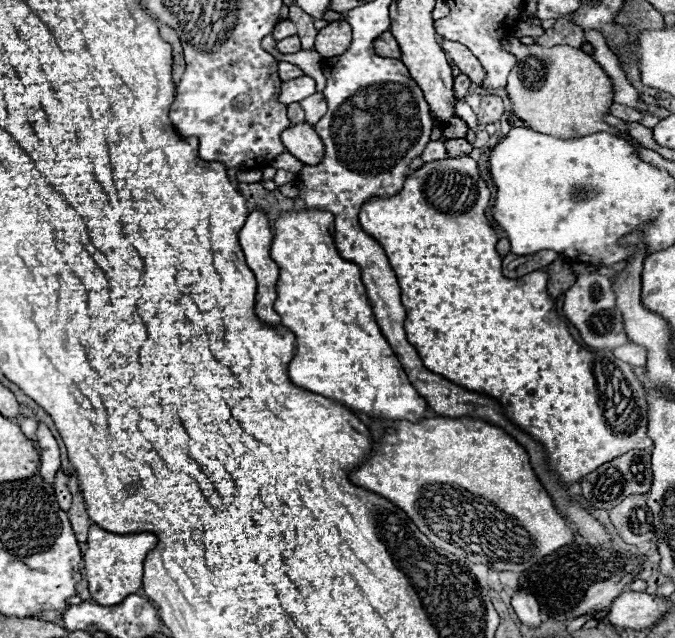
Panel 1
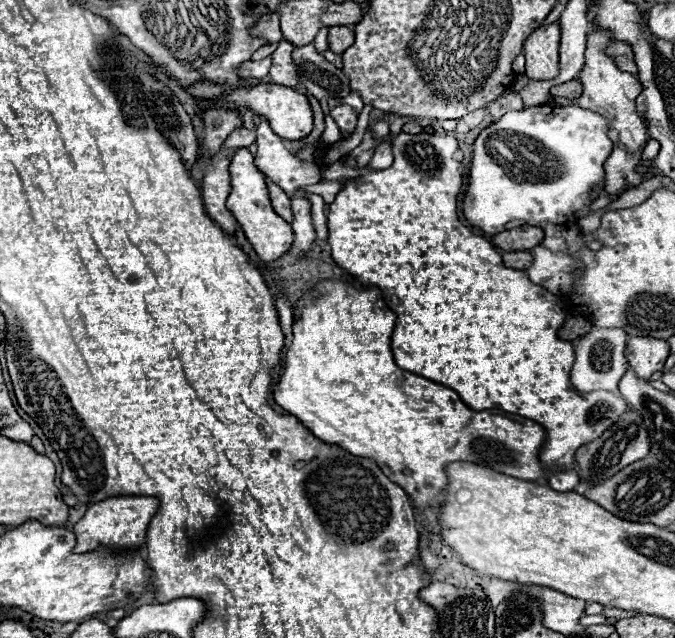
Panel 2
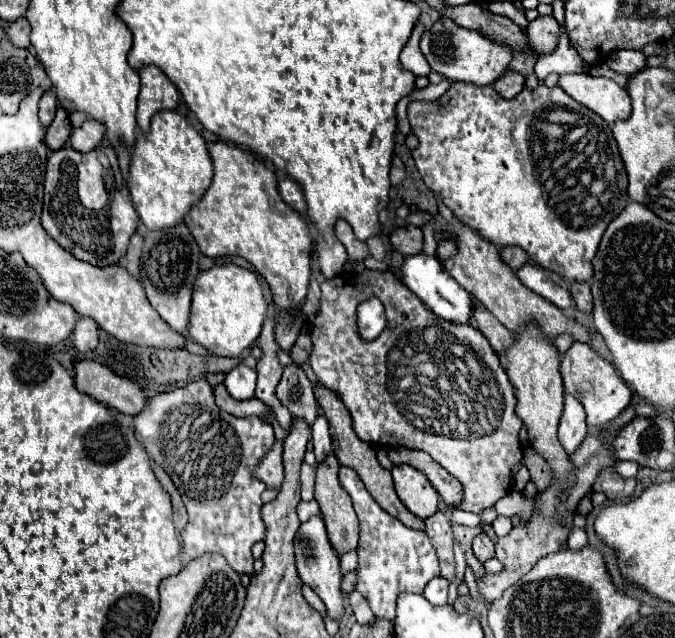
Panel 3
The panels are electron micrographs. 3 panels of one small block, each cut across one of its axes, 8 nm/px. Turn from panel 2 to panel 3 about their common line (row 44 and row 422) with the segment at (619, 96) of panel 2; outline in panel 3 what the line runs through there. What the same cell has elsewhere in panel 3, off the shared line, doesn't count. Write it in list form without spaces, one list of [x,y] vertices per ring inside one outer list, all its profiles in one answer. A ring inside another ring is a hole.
[[[574,342],[568,348],[568,352],[562,356],[560,374],[562,374],[562,380],[564,380],[566,392],[570,392],[576,400],[580,400],[584,404],[586,414],[588,414],[586,422],[588,422],[590,428],[606,426],[632,400],[632,390],[630,390],[630,386],[624,384],[624,380],[620,380],[620,374],[616,372],[614,364],[608,362],[606,358],[602,358],[598,352],[594,352],[588,344]]]

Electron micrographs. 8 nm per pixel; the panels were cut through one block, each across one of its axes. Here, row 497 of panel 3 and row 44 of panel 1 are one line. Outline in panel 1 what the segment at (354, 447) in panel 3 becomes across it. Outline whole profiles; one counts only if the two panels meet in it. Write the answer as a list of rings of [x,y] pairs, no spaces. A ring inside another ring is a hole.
[[[384,32],[374,40],[374,52],[382,58],[400,58],[400,46],[390,32]]]

